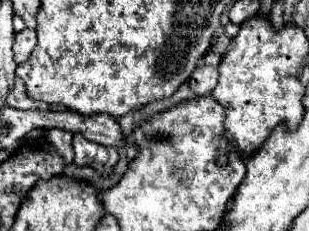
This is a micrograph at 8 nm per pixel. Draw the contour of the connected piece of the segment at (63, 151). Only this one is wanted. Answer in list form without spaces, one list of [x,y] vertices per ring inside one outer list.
[[[50,129],[50,133],[48,133],[50,143],[56,147],[56,151],[62,155],[62,159],[64,159],[66,163],[72,163],[72,159],[74,159],[72,135],[74,135],[74,133],[64,131],[64,129]]]

